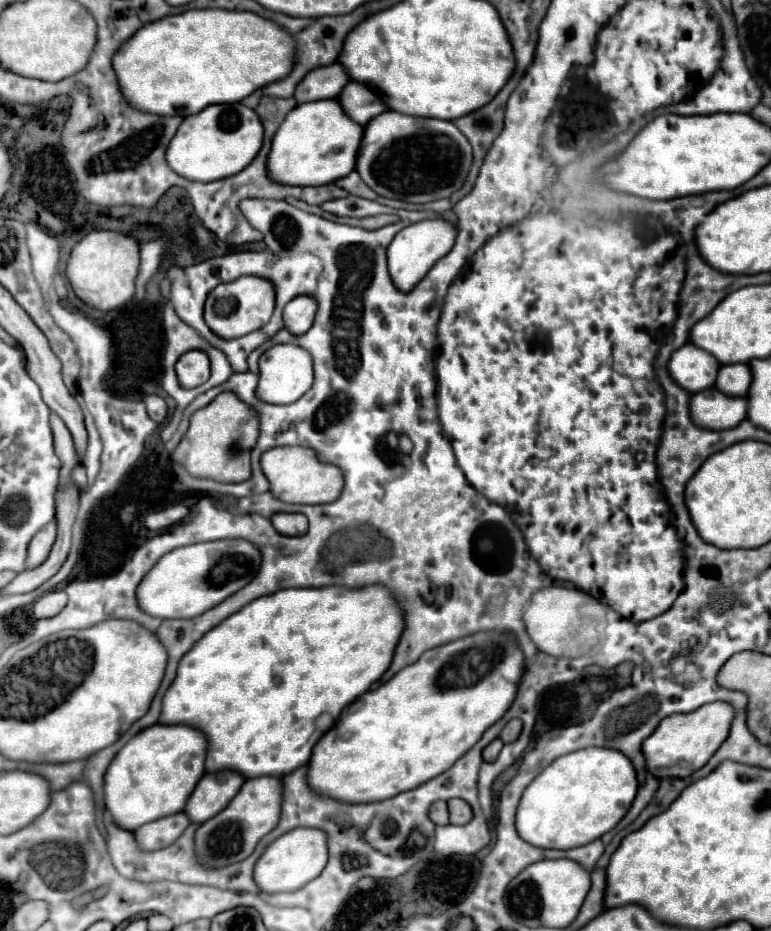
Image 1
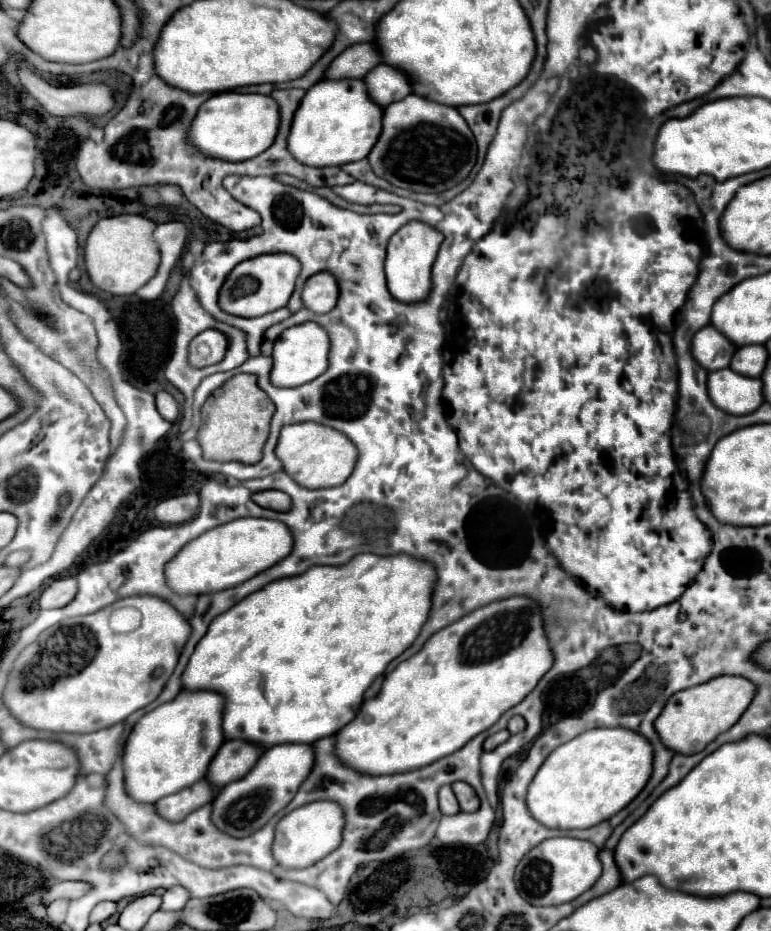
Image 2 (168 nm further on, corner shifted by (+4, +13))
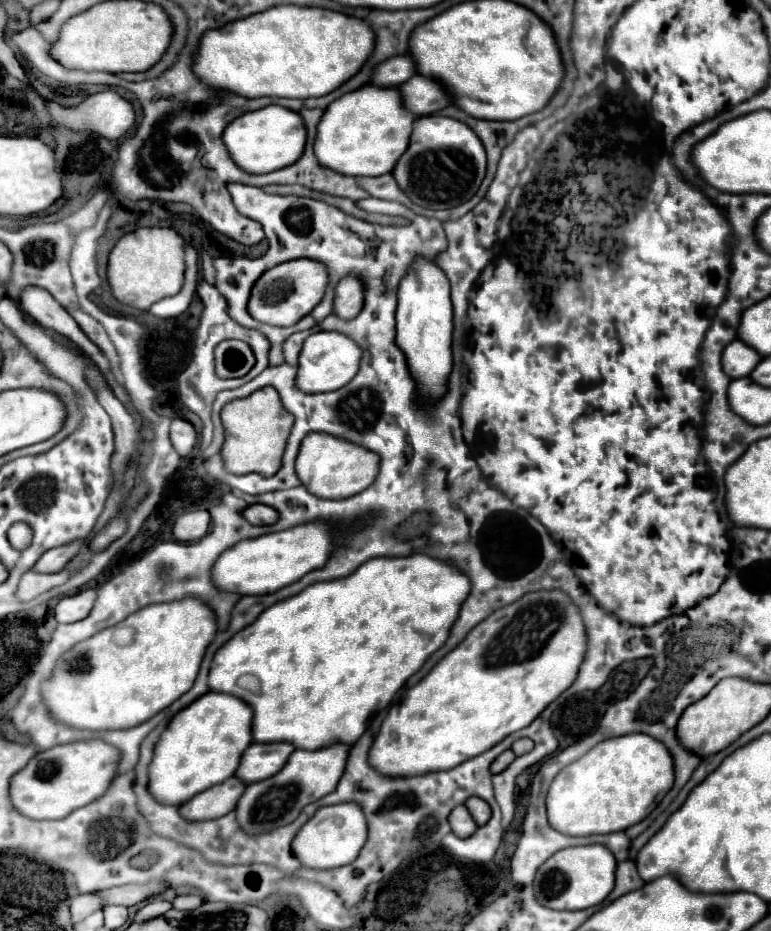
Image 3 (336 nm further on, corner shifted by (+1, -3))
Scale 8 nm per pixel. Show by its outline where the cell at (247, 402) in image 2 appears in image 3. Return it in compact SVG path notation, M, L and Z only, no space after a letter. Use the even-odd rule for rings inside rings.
M272 386L260 388L246 398L228 402L220 412L224 424L224 444L220 450L224 470L232 474L262 474L272 476L280 468L280 458L286 446L286 438L294 424L294 416L282 408L278 392Z

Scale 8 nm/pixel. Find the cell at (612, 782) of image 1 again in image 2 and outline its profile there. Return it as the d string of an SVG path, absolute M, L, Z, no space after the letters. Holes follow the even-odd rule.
M629 728L583 732L553 750L529 786L527 804L533 818L547 828L591 828L623 810L645 788L653 772L651 742Z

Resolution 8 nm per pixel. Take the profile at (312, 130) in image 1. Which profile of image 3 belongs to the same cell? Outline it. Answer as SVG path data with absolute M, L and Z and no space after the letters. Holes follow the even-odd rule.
M362 86L336 98L318 122L314 138L314 156L320 166L344 176L382 176L388 174L400 154L408 148L412 122L418 116L400 108L396 88Z

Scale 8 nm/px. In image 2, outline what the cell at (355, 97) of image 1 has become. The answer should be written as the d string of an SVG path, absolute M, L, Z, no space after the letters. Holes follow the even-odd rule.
M379 64L369 76L365 76L365 82L369 88L369 96L383 108L391 102L403 100L405 96L413 94L409 76L387 64Z

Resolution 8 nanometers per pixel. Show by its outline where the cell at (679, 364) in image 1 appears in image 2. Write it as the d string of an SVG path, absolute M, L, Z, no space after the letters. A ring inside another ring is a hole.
M707 326L707 328L699 330L693 338L693 356L709 372L727 368L735 350L737 350L737 346L733 342L729 342L729 338L723 336L713 326Z

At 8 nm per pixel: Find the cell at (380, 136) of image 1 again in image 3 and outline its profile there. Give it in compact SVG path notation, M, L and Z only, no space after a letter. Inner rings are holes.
M440 114L422 116L412 126L410 144L392 168L402 192L422 208L454 208L468 202L480 188L486 174L486 152L478 136L462 122Z

